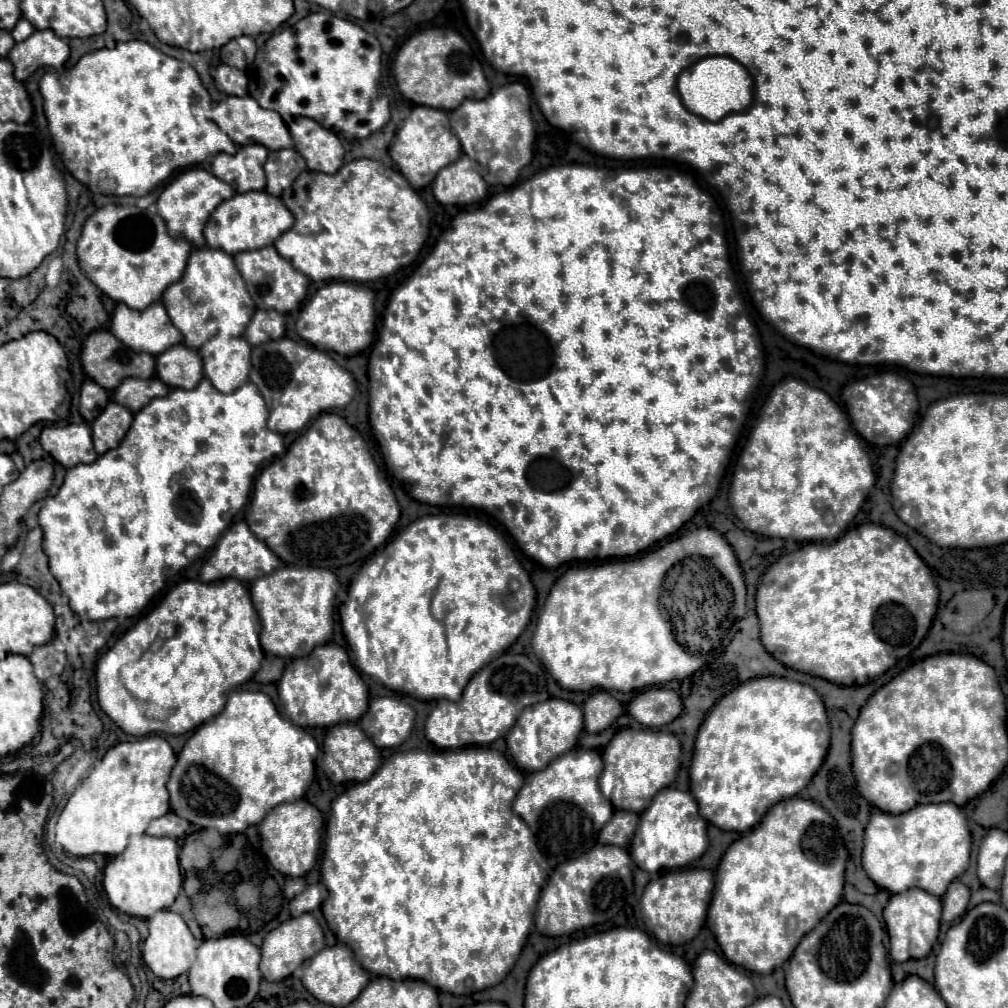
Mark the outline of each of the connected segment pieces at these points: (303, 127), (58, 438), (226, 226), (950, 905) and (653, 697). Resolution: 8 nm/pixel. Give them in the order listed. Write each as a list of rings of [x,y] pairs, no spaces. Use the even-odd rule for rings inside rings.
[[[297,117],[289,123],[289,131],[295,139],[295,149],[307,161],[313,171],[335,173],[343,165],[345,149],[335,133],[323,129],[317,121],[307,117]]]
[[[87,423],[45,427],[39,439],[41,439],[41,447],[63,467],[93,463],[97,459],[91,441],[91,427]]]
[[[247,191],[233,195],[213,211],[205,227],[205,239],[211,249],[221,249],[229,255],[235,255],[243,249],[261,249],[263,245],[273,245],[273,241],[291,229],[291,225],[291,211],[283,205],[281,197],[269,195],[267,191]]]
[[[953,881],[947,893],[941,897],[941,901],[943,901],[943,921],[955,921],[967,911],[969,887],[965,887],[961,881]]]
[[[653,687],[641,691],[629,703],[629,715],[645,727],[667,725],[679,717],[681,709],[683,705],[679,693],[665,687]]]

